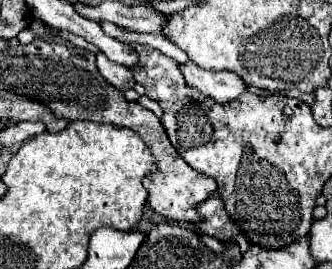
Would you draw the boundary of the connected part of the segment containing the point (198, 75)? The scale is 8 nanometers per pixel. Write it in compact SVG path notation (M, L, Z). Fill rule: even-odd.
M183 63L179 67L189 87L197 87L201 93L213 97L217 103L233 101L241 93L245 93L247 85L241 81L239 75L233 75L229 71L205 71L195 63Z

